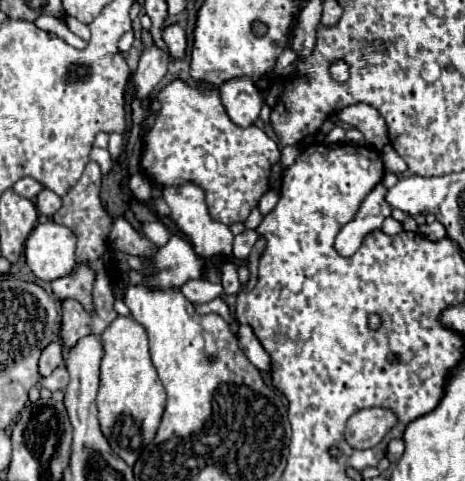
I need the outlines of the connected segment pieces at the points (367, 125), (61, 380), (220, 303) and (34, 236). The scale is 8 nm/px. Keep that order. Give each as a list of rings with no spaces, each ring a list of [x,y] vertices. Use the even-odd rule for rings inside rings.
[[[354,104],[338,112],[338,118],[354,128],[358,128],[364,138],[366,146],[374,150],[382,150],[384,144],[388,144],[388,128],[386,120],[382,120],[382,114],[376,108],[370,108],[368,104]]]
[[[58,366],[50,376],[42,378],[40,380],[40,386],[42,388],[48,388],[50,392],[64,390],[68,386],[68,370],[66,370],[66,366]]]
[[[218,297],[209,303],[197,304],[195,305],[195,308],[199,314],[207,314],[211,312],[217,313],[222,316],[230,325],[238,324],[238,321],[230,311],[228,305],[221,297]]]
[[[46,222],[38,224],[26,240],[26,264],[40,280],[56,280],[68,276],[76,266],[76,236],[70,228]]]

